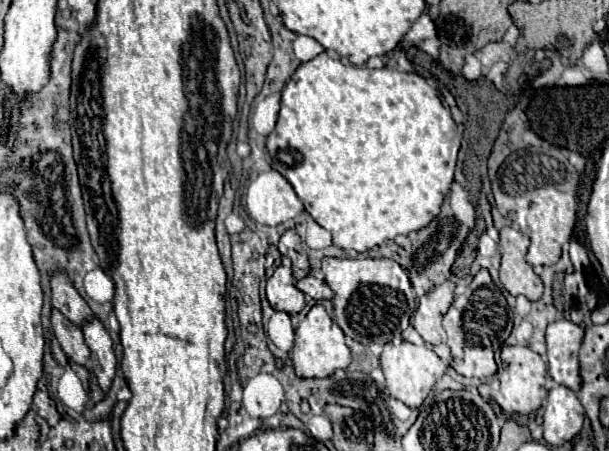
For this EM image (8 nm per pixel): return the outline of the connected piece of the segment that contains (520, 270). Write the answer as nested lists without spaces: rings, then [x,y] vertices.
[[[514,227],[500,229],[500,247],[502,247],[502,265],[500,281],[510,295],[524,295],[530,301],[538,301],[544,291],[542,279],[526,263],[524,255],[528,251],[528,237]]]

